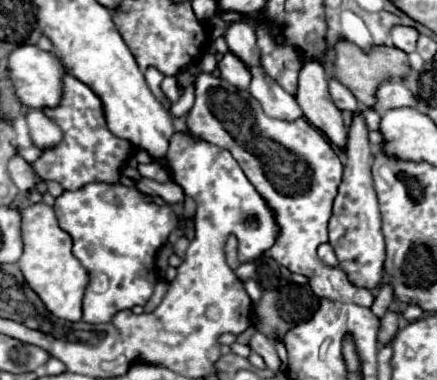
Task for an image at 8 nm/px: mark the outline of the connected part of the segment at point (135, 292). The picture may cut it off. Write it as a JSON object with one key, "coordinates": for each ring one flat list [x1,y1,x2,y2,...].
{"coordinates":[[90,183,78,191,64,191,56,203,54,213,60,227,74,239,74,255,88,269,89,283,84,294,84,315,86,323,106,323,112,321,114,313,122,309,132,309,134,305,144,305,148,293,142,287,154,287,158,281,156,255,166,243,168,235,176,227,176,215,170,205,146,203,138,189,126,185,108,185,108,183]]}

